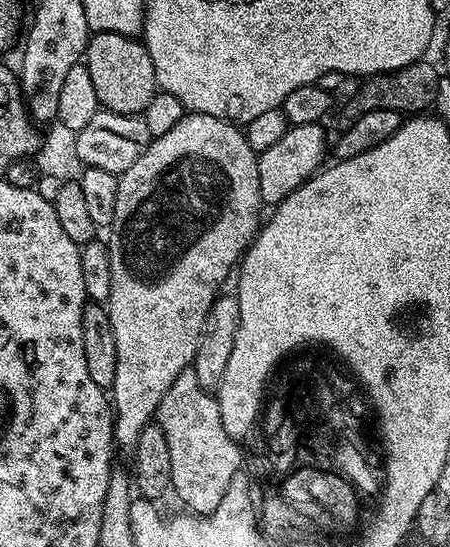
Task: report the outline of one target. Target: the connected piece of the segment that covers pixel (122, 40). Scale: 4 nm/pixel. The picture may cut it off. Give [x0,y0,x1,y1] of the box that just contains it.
[86,32,158,116]

